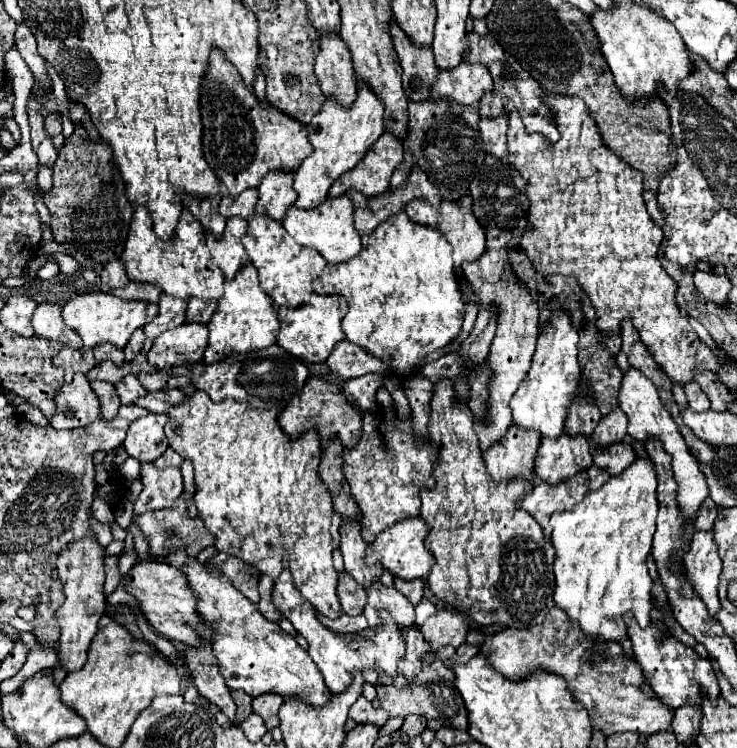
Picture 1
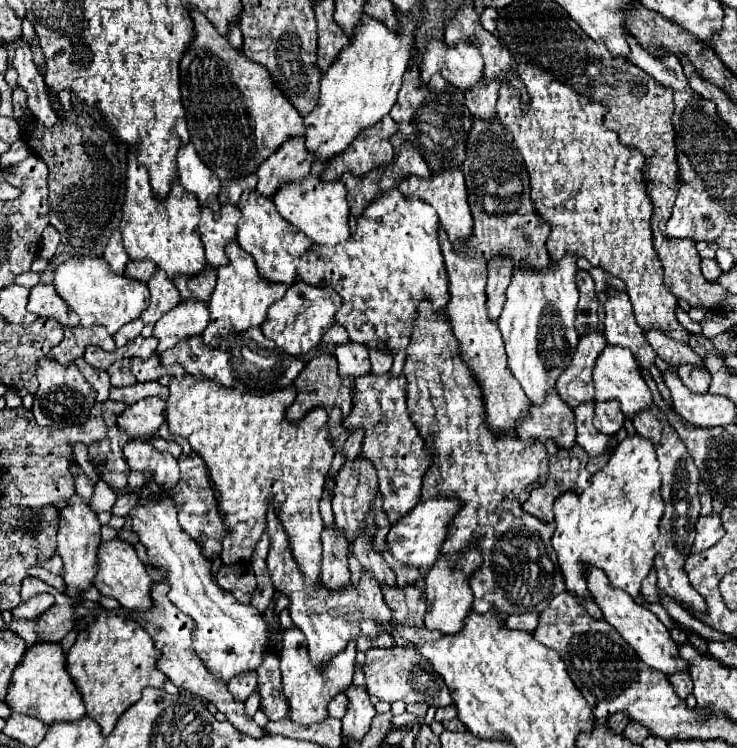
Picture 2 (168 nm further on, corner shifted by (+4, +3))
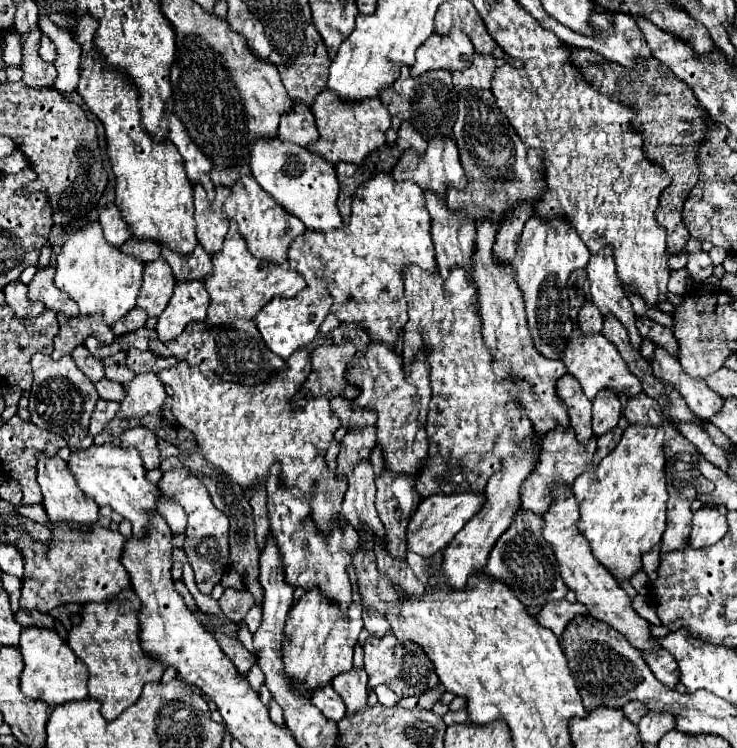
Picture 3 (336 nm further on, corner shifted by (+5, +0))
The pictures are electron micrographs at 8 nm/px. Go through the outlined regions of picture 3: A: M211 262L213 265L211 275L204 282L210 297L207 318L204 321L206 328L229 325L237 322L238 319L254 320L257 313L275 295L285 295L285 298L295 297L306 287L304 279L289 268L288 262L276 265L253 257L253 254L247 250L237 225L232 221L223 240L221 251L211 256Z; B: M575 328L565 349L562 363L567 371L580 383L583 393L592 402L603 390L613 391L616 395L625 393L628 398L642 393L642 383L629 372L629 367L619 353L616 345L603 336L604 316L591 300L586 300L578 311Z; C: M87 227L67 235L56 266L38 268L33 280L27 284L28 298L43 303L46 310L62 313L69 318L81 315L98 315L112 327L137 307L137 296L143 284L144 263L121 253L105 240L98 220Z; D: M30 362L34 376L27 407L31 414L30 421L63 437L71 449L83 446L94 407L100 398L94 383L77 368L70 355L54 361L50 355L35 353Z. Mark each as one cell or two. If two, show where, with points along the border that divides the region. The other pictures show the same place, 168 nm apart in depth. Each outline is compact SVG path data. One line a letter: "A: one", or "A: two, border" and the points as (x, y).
A: one
B: two, border (575, 327), (585, 333), (602, 334)
C: two, border (56, 266), (53, 275), (54, 284), (76, 304), (80, 313)
D: one

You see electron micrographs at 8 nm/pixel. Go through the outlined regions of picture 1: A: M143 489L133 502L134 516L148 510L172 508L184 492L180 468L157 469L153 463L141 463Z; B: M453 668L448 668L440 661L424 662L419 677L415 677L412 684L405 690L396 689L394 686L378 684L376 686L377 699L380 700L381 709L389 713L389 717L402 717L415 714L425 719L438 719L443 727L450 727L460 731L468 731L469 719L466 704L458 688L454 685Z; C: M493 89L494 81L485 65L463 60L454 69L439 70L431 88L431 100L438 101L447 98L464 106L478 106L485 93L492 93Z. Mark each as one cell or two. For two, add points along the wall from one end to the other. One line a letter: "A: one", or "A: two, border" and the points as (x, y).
A: one
B: one
C: one

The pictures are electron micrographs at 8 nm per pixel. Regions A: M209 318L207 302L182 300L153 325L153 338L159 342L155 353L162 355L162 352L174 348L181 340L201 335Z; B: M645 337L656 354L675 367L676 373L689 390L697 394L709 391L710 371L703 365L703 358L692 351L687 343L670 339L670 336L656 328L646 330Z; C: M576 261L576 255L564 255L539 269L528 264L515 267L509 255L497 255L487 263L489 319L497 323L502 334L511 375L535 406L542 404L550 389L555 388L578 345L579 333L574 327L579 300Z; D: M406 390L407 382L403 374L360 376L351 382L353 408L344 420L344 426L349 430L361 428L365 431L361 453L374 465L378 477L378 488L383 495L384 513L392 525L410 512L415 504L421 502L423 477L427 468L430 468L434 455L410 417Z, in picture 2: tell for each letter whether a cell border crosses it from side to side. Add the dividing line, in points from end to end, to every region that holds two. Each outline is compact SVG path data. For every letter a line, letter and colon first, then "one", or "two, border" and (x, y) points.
A: one
B: two, border (703, 366), (685, 363), (675, 367)
C: two, border (515, 267), (511, 271), (509, 284), (505, 288), (505, 300), (496, 320), (497, 322)
D: one

